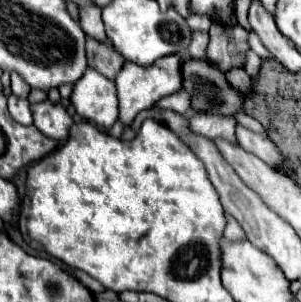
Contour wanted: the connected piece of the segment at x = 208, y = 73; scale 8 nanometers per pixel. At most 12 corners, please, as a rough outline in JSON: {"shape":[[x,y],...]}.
{"shape":[[183,59],[195,113],[235,117],[241,93],[219,65]]}

